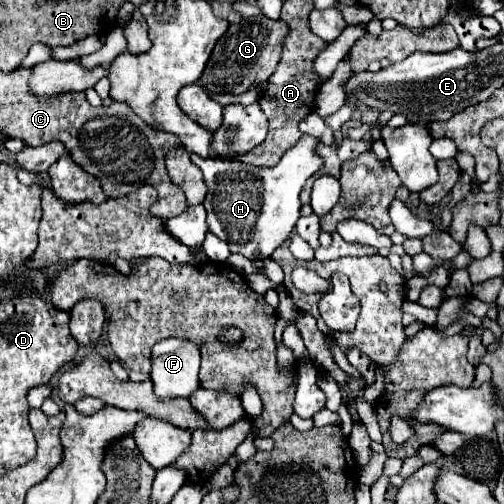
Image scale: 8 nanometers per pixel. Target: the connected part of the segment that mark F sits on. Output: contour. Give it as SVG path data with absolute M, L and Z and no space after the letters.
M166 338L152 348L152 382L160 398L188 398L200 388L200 350L184 338Z

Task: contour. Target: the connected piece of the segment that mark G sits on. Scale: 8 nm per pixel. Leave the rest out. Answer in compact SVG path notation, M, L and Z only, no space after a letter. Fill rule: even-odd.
M266 16L232 24L228 32L216 42L212 56L200 76L200 84L204 86L204 90L212 94L242 94L266 82L280 60L280 46L286 30L288 26L282 20L270 20Z

